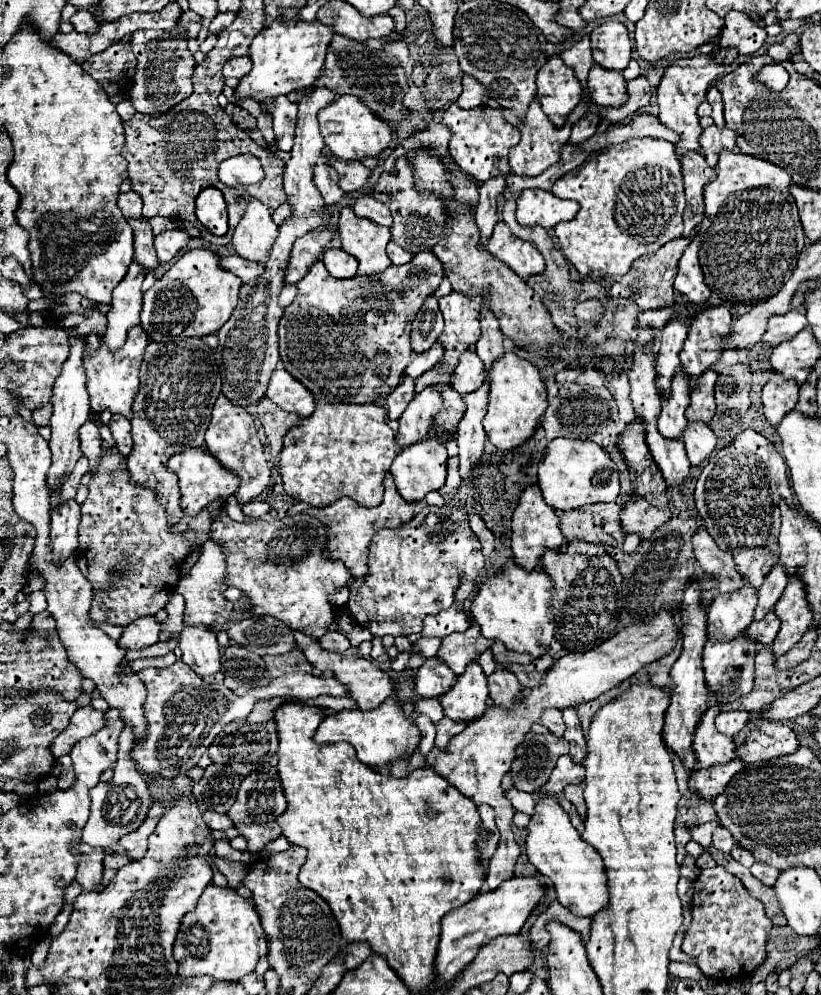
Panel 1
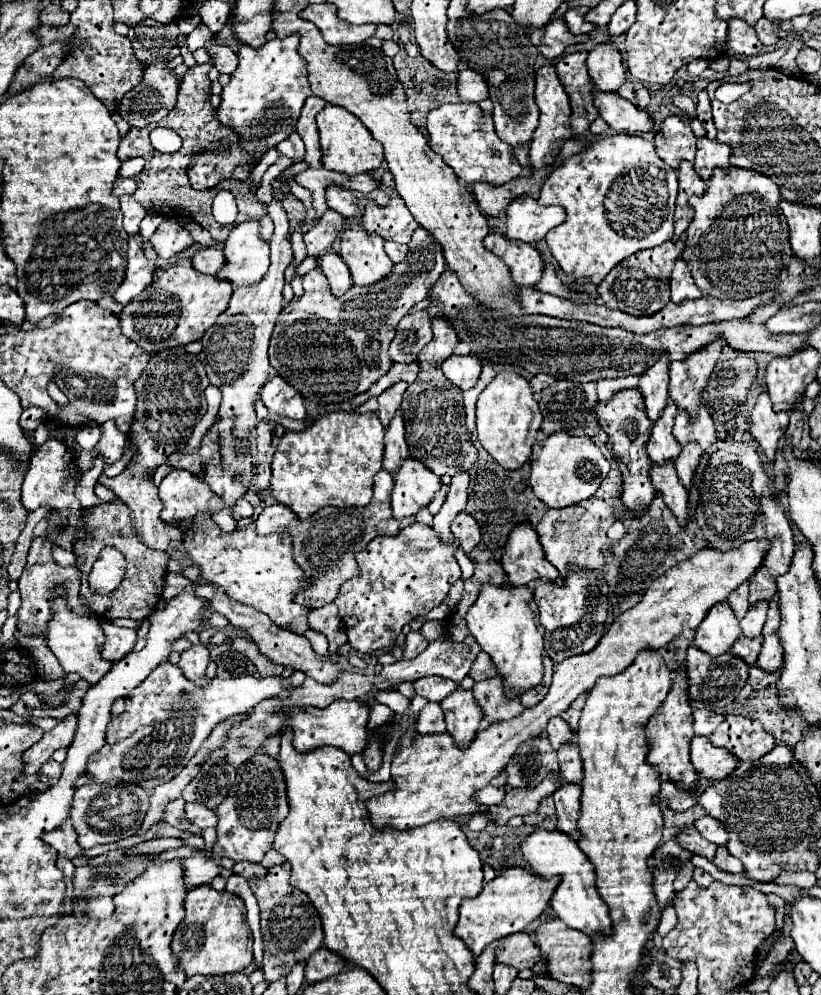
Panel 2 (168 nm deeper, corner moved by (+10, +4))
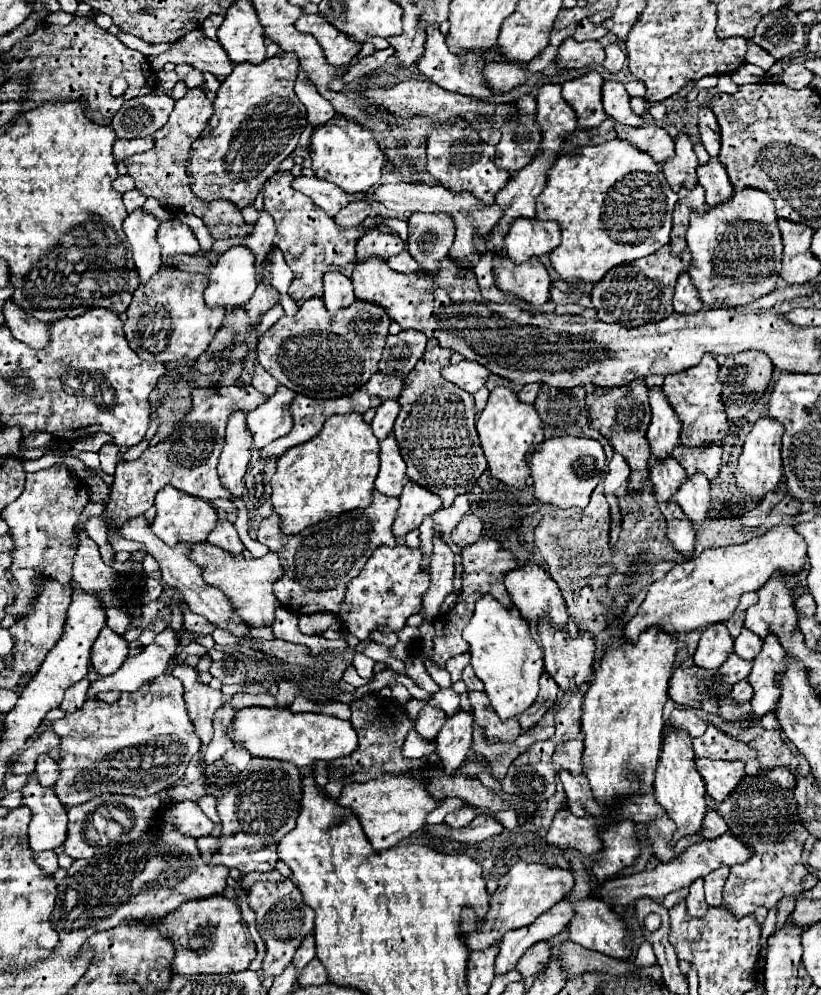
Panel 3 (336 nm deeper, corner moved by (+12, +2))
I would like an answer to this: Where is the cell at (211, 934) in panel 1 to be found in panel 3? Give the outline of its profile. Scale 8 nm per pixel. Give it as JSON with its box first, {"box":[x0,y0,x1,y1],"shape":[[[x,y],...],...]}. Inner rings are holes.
{"box":[159,895,255,975],"shape":[[[223,895],[181,905],[175,913],[169,913],[167,917],[163,917],[163,921],[159,921],[159,931],[175,947],[171,969],[179,975],[237,973],[245,971],[255,959],[255,943],[253,939],[249,939],[241,909],[235,901],[225,899]]]}

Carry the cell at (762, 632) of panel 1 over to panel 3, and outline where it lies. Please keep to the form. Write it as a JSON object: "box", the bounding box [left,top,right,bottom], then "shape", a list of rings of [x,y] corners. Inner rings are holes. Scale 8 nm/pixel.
{"box":[717,653,751,685],"shape":[[[735,653],[717,669],[717,675],[721,677],[721,681],[725,685],[735,685],[739,681],[743,681],[749,673],[751,673],[751,661],[743,661],[741,657],[737,657]]]}

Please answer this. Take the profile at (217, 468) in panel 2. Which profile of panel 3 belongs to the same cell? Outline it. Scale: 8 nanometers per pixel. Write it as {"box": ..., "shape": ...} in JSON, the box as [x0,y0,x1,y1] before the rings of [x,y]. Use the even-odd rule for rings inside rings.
{"box":[207,519,245,557],"shape":[[[219,519],[217,521],[217,527],[211,531],[211,535],[209,535],[207,541],[211,545],[223,549],[223,551],[229,551],[235,557],[241,557],[241,553],[245,549],[245,545],[241,543],[241,539],[239,539],[233,523],[229,523],[227,519]]]}

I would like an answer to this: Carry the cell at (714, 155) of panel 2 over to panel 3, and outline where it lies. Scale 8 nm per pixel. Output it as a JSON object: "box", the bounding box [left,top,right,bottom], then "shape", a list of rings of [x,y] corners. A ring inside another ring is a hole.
{"box":[697,157,735,207],"shape":[[[717,157],[709,159],[707,165],[699,165],[697,175],[699,175],[699,185],[705,189],[707,205],[715,207],[715,205],[727,203],[735,195],[735,189],[731,185],[723,165],[719,165]]]}

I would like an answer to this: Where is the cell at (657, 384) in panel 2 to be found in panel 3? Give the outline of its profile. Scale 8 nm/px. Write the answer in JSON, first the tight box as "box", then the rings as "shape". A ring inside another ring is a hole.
{"box":[647,389,681,461],"shape":[[[651,389],[649,399],[651,399],[653,417],[651,417],[651,425],[647,431],[647,441],[651,445],[651,453],[659,461],[663,461],[663,459],[671,457],[673,447],[679,443],[681,423],[679,423],[675,411],[671,409],[667,397],[663,395],[663,391]]]}

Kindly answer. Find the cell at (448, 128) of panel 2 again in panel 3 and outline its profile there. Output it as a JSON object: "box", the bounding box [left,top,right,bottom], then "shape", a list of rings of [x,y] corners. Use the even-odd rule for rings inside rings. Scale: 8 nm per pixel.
{"box":[427,121,509,205],"shape":[[[457,121],[453,125],[435,125],[435,129],[429,131],[427,171],[435,177],[437,183],[441,183],[445,189],[453,193],[469,191],[483,203],[491,205],[495,201],[497,191],[503,189],[509,181],[509,175],[501,173],[501,169],[495,167],[493,157],[495,147],[483,143],[477,131],[467,129],[465,121]]]}

